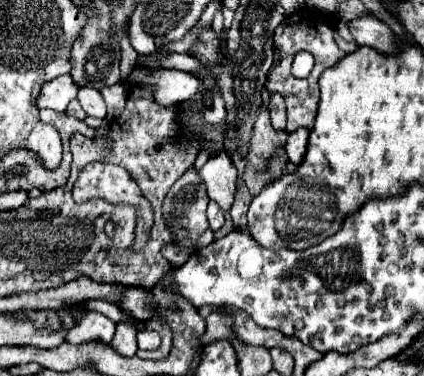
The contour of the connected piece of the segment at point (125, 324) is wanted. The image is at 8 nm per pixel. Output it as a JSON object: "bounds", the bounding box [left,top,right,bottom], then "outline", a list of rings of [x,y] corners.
{"bounds":[110,311,140,357],"outline":[[[124,311],[122,315],[124,315],[124,319],[118,323],[116,335],[114,335],[114,339],[110,341],[110,345],[112,345],[120,355],[130,357],[130,355],[134,355],[134,353],[138,351],[136,335],[138,335],[140,331],[138,331],[138,327],[136,327],[138,321],[136,321],[134,317],[130,317],[128,311]]]}

